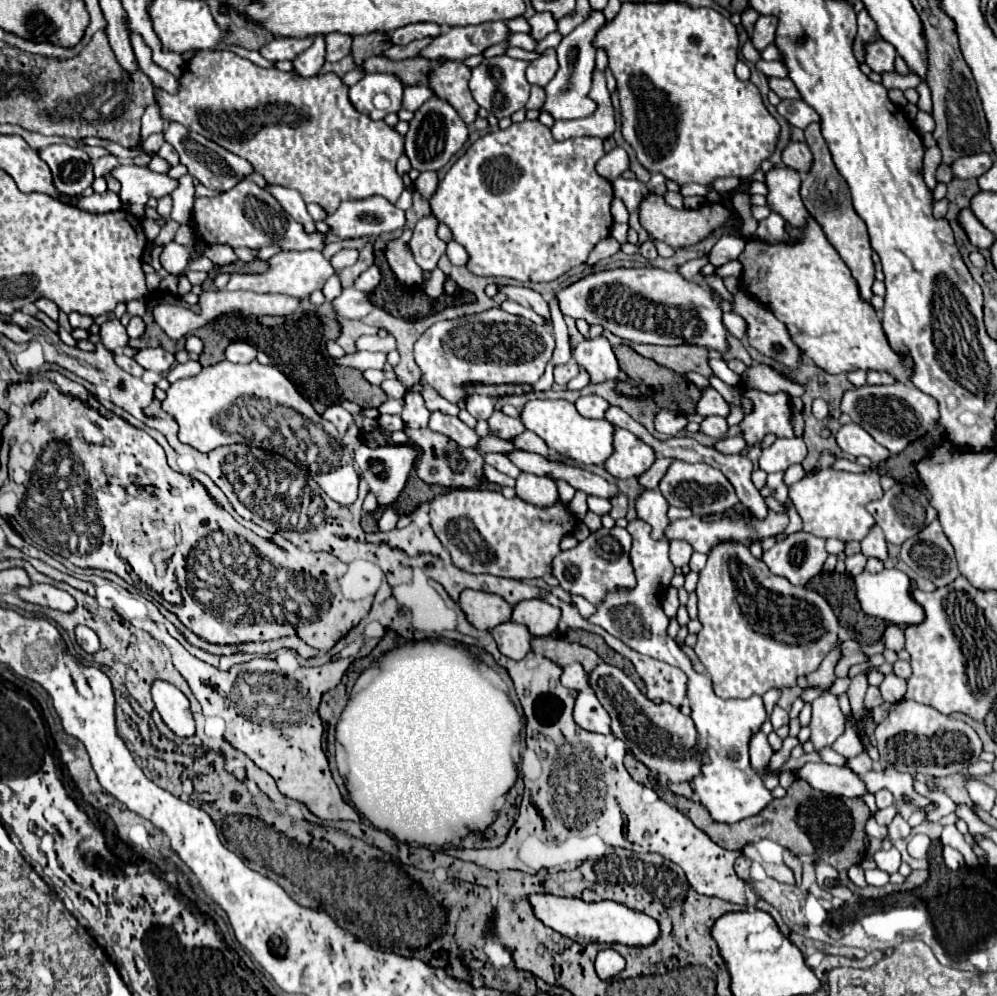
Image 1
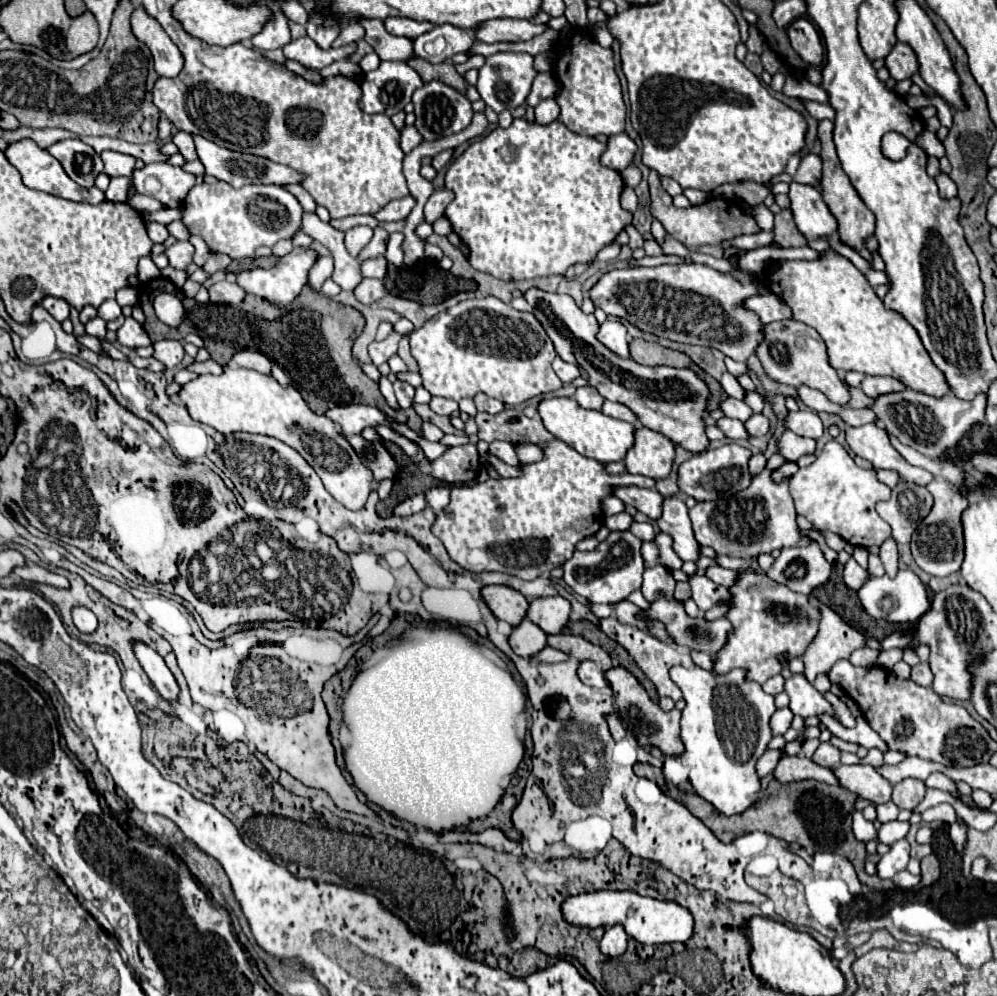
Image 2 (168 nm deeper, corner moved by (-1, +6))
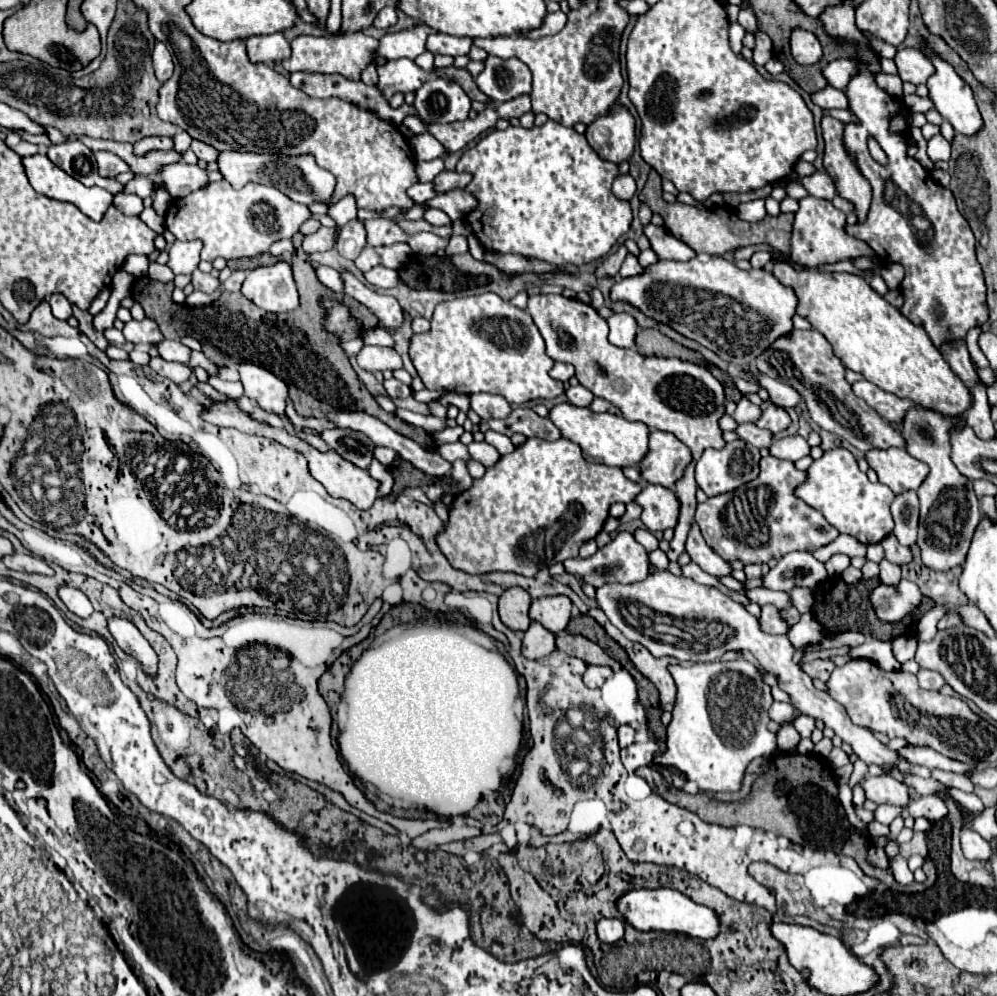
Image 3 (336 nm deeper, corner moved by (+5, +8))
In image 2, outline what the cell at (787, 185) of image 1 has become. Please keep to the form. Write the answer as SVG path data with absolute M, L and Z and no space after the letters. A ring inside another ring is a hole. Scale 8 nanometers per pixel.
M791 182L789 200L791 200L791 212L795 218L795 224L807 240L837 234L837 222L829 212L829 208L825 206L821 192L817 188L809 184Z

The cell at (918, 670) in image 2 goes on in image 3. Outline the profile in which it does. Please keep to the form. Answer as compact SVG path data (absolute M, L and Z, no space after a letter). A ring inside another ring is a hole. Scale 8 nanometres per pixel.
M919 670L917 674L919 678L919 686L925 688L925 690L941 690L945 686L945 680L939 672L933 672L933 670Z

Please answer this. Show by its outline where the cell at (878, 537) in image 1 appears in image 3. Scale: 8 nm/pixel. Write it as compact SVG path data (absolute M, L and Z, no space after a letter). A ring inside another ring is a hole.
M881 560L881 582L887 586L897 586L901 582L901 566L891 564L889 560Z

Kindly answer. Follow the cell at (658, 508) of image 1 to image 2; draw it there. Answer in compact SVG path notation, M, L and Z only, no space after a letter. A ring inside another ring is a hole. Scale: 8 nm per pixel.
M681 496L665 498L661 520L657 520L661 532L673 538L673 550L681 560L695 562L699 556L699 544L691 530L691 520L687 516L687 506Z

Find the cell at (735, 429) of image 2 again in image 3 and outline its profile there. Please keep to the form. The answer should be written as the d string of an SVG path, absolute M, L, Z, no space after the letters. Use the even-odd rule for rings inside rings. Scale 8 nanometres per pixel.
M741 424L741 426L737 426L735 432L741 436L741 440L747 440L757 448L769 448L773 442L773 432L763 430L755 424Z

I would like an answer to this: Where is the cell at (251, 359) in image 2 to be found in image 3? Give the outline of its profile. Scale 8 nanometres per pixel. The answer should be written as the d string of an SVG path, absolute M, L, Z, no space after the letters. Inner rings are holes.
M249 362L239 366L239 374L241 374L241 382L245 386L245 396L251 402L255 402L265 412L277 414L279 418L287 420L285 408L287 408L289 392L287 392L287 384L283 380L279 380L275 374L271 374L263 366L249 364Z

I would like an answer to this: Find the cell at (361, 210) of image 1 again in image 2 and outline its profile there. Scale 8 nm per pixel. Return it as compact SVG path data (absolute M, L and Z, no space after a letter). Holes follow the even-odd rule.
M407 196L407 198L399 198L399 200L391 200L389 204L385 204L379 212L375 212L373 216L379 222L391 222L391 220L405 220L409 216L409 212L415 206L415 198Z

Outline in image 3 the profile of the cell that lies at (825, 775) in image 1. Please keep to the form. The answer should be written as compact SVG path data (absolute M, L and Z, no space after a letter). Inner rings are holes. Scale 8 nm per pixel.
M867 776L863 778L863 790L865 796L875 804L907 806L911 802L907 786L891 776Z

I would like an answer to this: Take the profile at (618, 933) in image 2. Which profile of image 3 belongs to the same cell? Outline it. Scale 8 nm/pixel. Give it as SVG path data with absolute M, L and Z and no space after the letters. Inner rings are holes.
M601 918L597 922L597 936L601 942L613 944L619 938L623 938L623 928L625 928L623 920L619 920L619 918Z

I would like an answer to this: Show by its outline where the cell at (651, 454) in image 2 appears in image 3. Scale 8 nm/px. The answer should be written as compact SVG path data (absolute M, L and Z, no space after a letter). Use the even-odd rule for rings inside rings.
M669 432L649 434L649 454L639 464L643 480L665 488L675 488L675 482L683 478L685 468L693 460L691 450Z

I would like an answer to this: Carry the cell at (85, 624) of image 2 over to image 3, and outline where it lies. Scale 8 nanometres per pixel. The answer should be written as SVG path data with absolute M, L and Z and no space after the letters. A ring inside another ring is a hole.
M59 586L59 598L65 602L65 606L81 616L81 618L87 618L91 612L93 612L93 606L91 606L91 600L77 588L71 588L71 586Z

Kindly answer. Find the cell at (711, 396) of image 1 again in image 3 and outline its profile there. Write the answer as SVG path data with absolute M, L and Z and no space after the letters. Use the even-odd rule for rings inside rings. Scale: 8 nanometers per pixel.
M741 398L739 404L737 404L737 410L733 414L733 420L737 424L743 424L743 422L757 422L759 420L759 414L761 414L761 408L757 404L753 404L749 398Z

